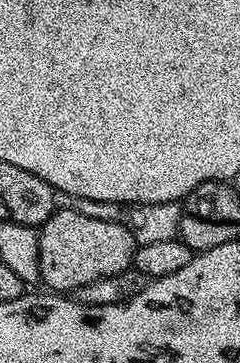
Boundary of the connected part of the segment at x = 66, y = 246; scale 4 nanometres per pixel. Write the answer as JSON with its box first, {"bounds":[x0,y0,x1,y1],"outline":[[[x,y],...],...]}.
{"bounds":[39,209,137,293],"outline":[[[56,209],[39,231],[41,280],[55,293],[74,293],[81,285],[97,277],[132,270],[137,246],[133,233],[113,221],[97,221],[85,213]]]}

